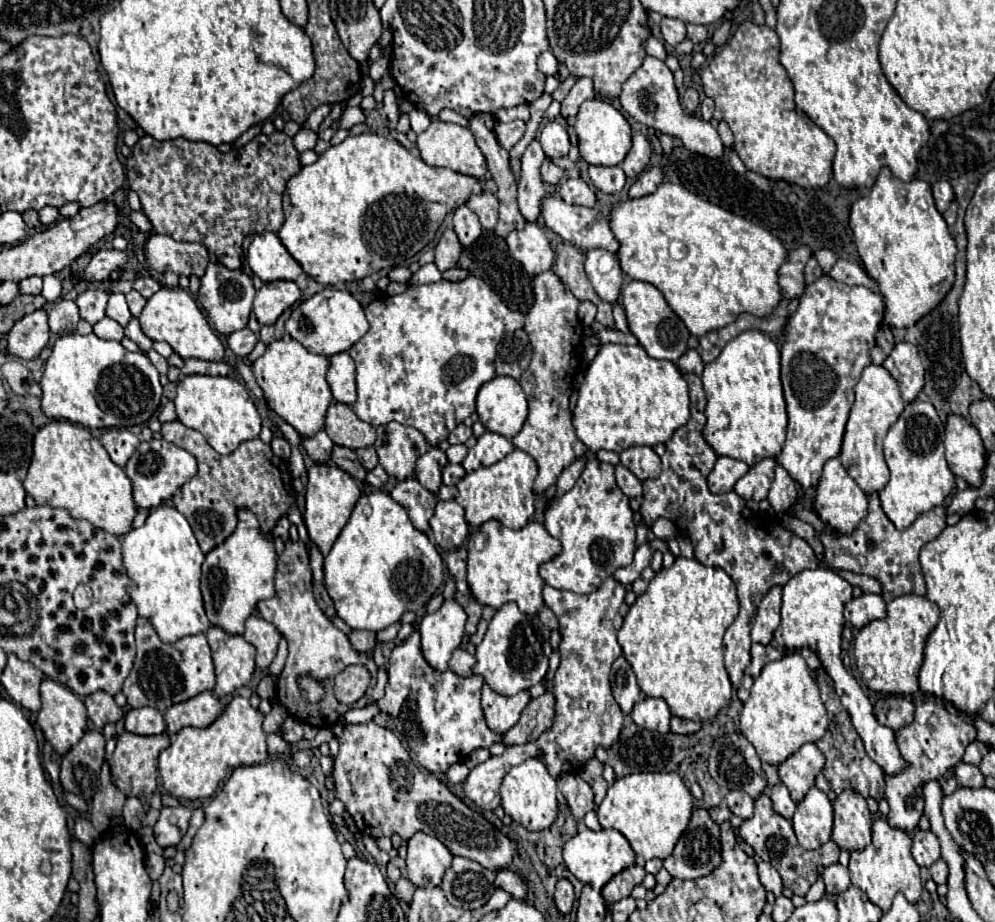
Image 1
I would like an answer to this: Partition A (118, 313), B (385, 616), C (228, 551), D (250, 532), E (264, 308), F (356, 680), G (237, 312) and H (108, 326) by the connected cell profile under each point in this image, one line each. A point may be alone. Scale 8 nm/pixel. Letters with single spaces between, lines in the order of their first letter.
A
B
C D
E
F
G
H

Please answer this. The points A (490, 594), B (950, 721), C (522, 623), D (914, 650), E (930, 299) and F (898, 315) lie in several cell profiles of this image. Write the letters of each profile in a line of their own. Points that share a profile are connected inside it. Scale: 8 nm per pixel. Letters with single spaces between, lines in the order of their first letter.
A
B
C
D
E F

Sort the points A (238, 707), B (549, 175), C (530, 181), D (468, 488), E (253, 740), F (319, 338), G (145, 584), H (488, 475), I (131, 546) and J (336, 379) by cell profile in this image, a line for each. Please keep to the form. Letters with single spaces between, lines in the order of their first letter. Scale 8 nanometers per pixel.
A E
B
C
D H
F
G I
J

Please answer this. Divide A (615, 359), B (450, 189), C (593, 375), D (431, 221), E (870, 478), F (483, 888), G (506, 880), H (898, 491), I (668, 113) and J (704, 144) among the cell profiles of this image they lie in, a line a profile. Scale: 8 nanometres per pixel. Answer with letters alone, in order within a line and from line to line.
A C
B D
E
F
G
H
I J

